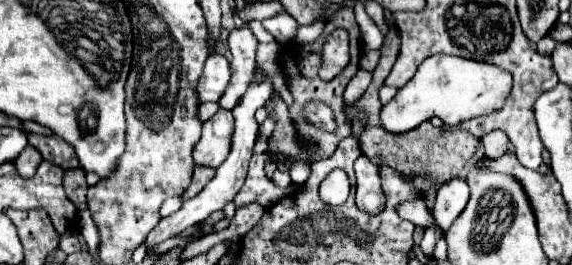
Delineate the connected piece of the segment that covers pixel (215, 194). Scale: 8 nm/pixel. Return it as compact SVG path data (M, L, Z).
M256 69L256 77L254 77L254 81L250 83L250 89L246 91L246 97L242 97L242 101L240 101L240 103L236 105L236 109L232 111L236 125L234 125L232 145L230 145L230 153L228 153L226 161L216 169L214 179L208 181L208 185L206 185L196 197L192 197L190 201L186 201L186 203L180 207L180 211L176 211L176 213L172 213L170 217L162 219L162 221L152 229L152 233L150 233L148 239L146 239L146 241L148 241L148 247L154 247L154 245L162 243L164 239L174 237L174 235L186 231L186 229L192 227L192 225L202 223L208 215L212 215L214 211L222 209L226 203L230 203L230 201L236 197L236 193L242 189L242 183L244 183L244 179L246 179L248 163L250 163L250 157L252 157L254 139L256 139L256 131L258 131L258 123L254 121L254 113L256 113L256 109L264 107L264 103L266 103L268 97L272 95L272 91L274 91L274 89L272 89L272 79L270 79L266 73L262 73L260 69Z

